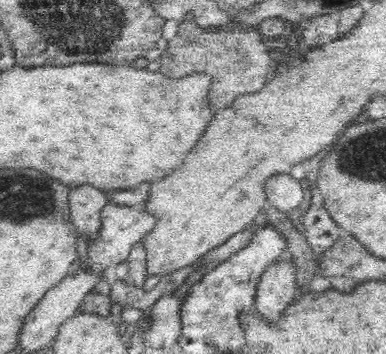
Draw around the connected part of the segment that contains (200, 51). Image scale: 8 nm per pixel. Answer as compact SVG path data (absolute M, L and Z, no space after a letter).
M186 20L179 25L179 32L172 40L168 42L167 50L160 56L157 64L161 64L160 72L163 72L165 76L171 74L171 78L179 78L179 76L187 76L187 74L193 74L193 72L209 72L213 76L213 84L209 88L209 102L215 104L215 106L229 106L239 94L247 94L247 92L255 92L255 90L261 90L267 82L267 70L271 66L271 52L270 42L263 38L261 34L254 28L248 28L248 32L243 32L244 28L235 30L237 36L221 36L221 32L207 32L207 30L199 27L195 21Z

